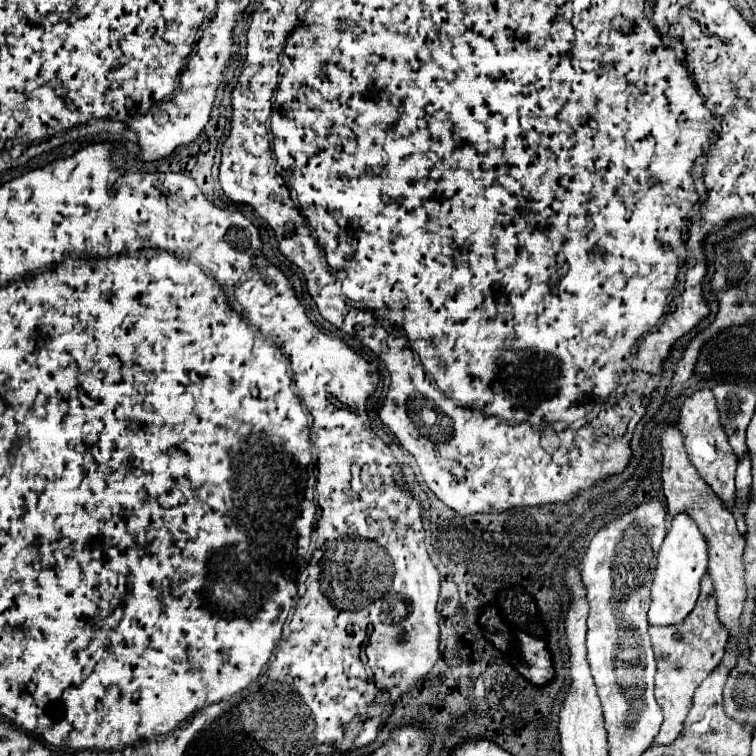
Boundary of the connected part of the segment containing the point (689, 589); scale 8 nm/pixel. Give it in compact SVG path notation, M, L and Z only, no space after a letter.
M688 514L674 516L670 530L664 538L664 544L658 552L658 566L652 582L652 604L648 612L648 620L652 626L674 626L686 620L686 616L692 612L698 600L700 578L704 576L706 568L708 568L708 546L696 522Z

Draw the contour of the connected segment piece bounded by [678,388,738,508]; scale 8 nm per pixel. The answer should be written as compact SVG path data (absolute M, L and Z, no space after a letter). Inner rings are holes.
M706 388L706 390L694 392L690 398L686 398L686 402L680 410L678 428L684 436L684 446L690 456L690 462L694 464L698 474L704 478L704 482L708 486L712 486L712 490L718 494L722 504L728 508L728 504L732 504L732 500L736 498L734 496L734 474L736 474L738 458L734 456L734 452L728 444L728 436L718 418L718 408L716 408L712 390Z

